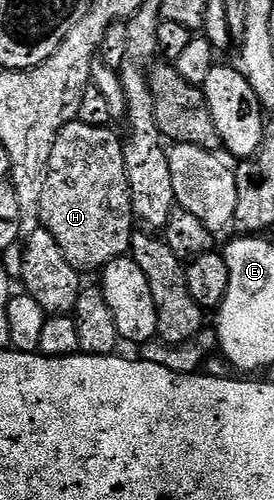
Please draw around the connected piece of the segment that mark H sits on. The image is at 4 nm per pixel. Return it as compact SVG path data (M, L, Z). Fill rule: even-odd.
M79 120L61 128L51 151L47 187L43 187L41 224L55 235L55 243L59 243L59 251L63 251L63 259L67 259L67 263L82 275L104 270L115 259L126 256L133 243L135 218L125 170L125 151L122 138L117 138L111 130L109 127L91 127Z

